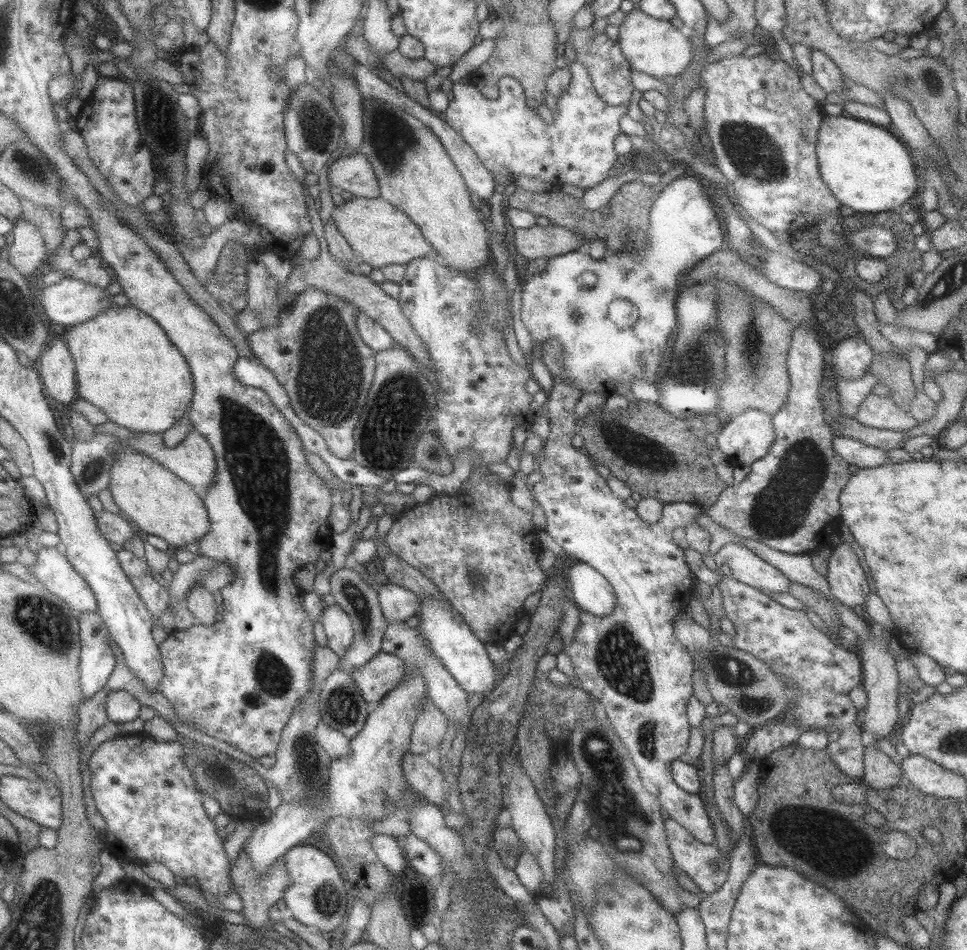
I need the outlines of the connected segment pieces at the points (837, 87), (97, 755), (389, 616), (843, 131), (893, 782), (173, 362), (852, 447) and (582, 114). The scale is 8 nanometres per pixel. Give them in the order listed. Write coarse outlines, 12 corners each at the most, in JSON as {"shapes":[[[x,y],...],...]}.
{"shapes":[[[812,48],[814,80],[827,94],[845,89],[841,68]],[[102,742],[91,791],[120,861],[229,892],[180,742]],[[388,582],[376,589],[387,624],[415,615],[416,593]],[[824,114],[820,176],[855,212],[915,202],[914,156],[884,126]],[[872,744],[864,752],[863,779],[875,789],[902,784],[903,770]],[[134,305],[62,338],[77,398],[163,433],[191,406],[184,355]],[[836,436],[833,447],[859,469],[891,462],[887,450]],[[578,60],[558,113],[504,76],[464,79],[442,115],[494,176],[585,191],[619,159],[626,106]]]}

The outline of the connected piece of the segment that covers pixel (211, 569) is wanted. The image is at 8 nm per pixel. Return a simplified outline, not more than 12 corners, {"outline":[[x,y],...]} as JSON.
{"outline":[[199,555],[173,573],[169,595],[214,592],[234,579],[227,562]]}

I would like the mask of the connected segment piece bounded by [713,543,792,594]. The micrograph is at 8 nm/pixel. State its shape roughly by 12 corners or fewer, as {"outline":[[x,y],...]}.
{"outline":[[725,544],[718,571],[759,591],[784,594],[791,580],[749,548]]}

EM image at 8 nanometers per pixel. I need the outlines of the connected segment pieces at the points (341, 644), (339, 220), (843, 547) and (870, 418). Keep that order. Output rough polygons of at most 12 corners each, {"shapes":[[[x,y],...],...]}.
{"shapes":[[[338,603],[326,607],[327,647],[342,659],[354,638]],[[354,197],[331,218],[360,262],[382,269],[438,255],[382,197]],[[846,542],[832,548],[825,579],[831,595],[864,606],[870,584]],[[865,396],[860,424],[906,432],[919,423],[890,397]]]}

